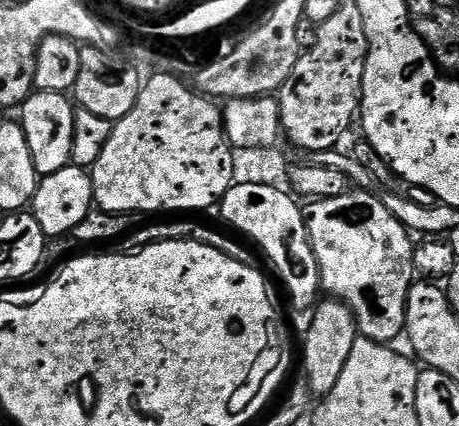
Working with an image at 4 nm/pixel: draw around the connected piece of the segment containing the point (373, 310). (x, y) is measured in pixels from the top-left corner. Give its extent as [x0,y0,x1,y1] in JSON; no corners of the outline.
[306,190,417,345]

